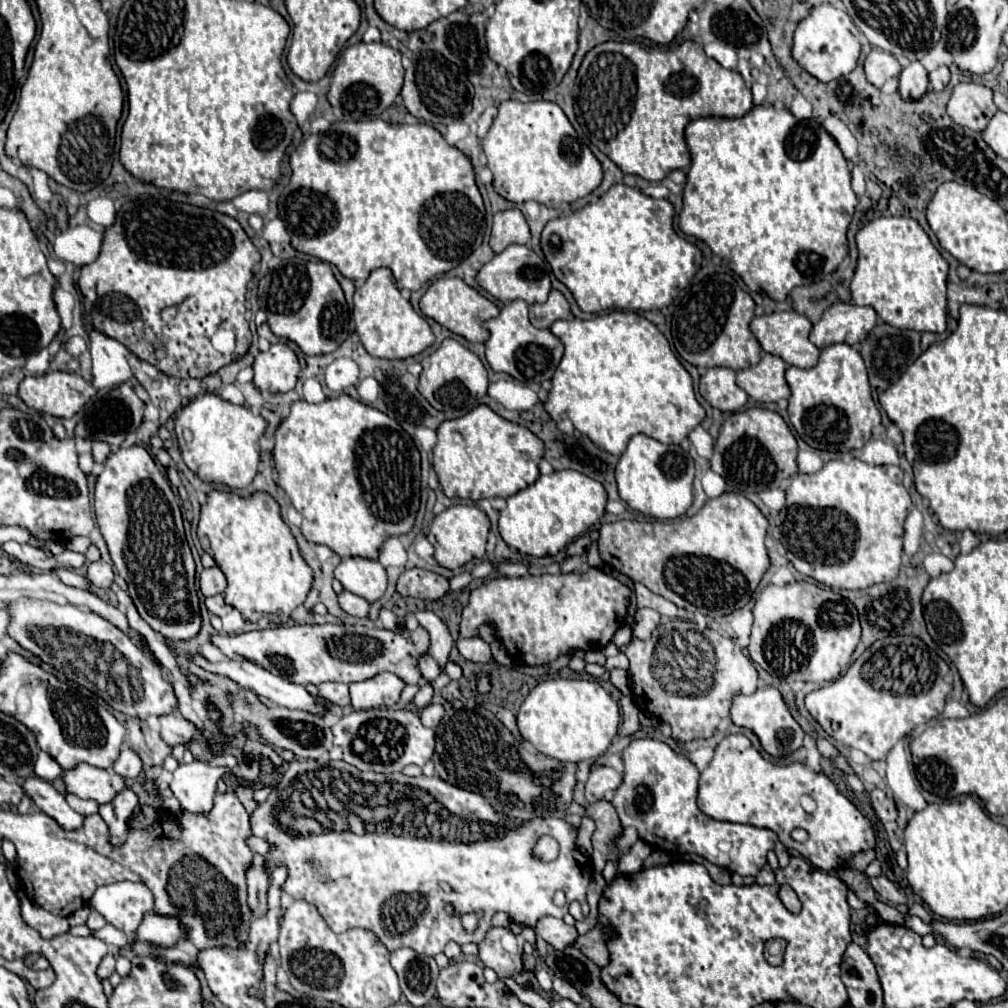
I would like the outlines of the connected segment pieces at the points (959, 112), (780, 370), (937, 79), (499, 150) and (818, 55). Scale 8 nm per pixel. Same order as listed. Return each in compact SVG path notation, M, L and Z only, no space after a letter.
M972 81L970 83L958 83L954 87L954 93L952 93L946 109L948 109L948 115L952 117L954 123L968 127L972 131L982 131L988 125L988 121L994 117L994 113L998 111L994 101L992 101L992 91L980 83L972 83Z
M764 355L758 365L736 373L736 383L756 401L780 401L790 395L790 387L784 379L786 363L776 355Z
M940 67L930 73L930 89L932 91L942 91L950 81L950 71L948 67Z
M502 101L488 135L482 139L482 149L486 153L490 171L494 173L496 193L512 203L524 203L532 199L546 207L558 209L562 203L572 203L586 197L602 181L600 161L594 157L590 147L584 147L578 141L578 135L570 125L568 117L552 101L532 101L532 103Z
M818 5L810 11L806 19L800 21L796 33L794 33L794 49L792 57L818 81L830 81L838 79L842 75L848 75L860 57L860 31L852 23L850 15L842 9L836 9L834 5Z

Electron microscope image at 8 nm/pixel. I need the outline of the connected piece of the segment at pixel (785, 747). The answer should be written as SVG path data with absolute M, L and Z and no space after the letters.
M764 687L764 689L754 691L752 695L736 695L730 715L736 725L752 729L758 735L762 747L774 757L788 755L788 753L796 751L798 747L802 747L804 731L796 723L796 719L790 715L790 711L782 699L782 693L776 687Z

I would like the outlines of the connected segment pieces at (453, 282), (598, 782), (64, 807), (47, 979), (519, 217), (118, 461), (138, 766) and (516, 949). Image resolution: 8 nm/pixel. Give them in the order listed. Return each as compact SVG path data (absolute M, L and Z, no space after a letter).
M440 277L440 279L436 279L428 287L424 297L420 299L420 309L422 309L424 315L438 321L442 327L450 329L456 335L462 335L464 339L468 339L472 343L488 339L484 323L500 313L500 309L490 299L480 295L474 287L466 285L460 277Z
M596 767L590 771L590 777L586 781L586 801L596 803L606 797L608 791L618 789L622 783L622 775L616 773L610 767Z
M30 777L24 781L24 791L34 799L40 811L44 811L48 817L52 817L64 831L76 831L84 825L84 815L76 813L64 799L62 793L58 793L48 781Z
M28 969L26 971L26 981L34 987L34 989L46 989L54 983L54 971L46 969L46 971L34 971L34 969Z
M520 209L498 211L494 215L494 227L490 235L490 247L494 253L502 253L508 245L530 243L530 229Z
M134 445L134 447L128 447L128 449L120 447L118 453L110 455L108 461L104 463L104 471L102 471L102 473L98 475L98 479L96 479L94 499L96 499L96 501L94 501L94 511L96 511L98 529L100 529L100 533L102 533L104 541L106 541L106 547L108 547L108 553L110 553L110 559L112 559L112 563L114 563L116 573L128 583L128 593L130 593L130 597L132 597L132 601L134 601L138 613L142 615L142 619L144 619L154 631L162 633L166 639L176 639L176 641L178 641L178 639L184 639L184 641L188 641L188 639L196 637L196 635L200 633L200 627L202 627L202 617L200 617L200 599L198 599L196 585L194 585L194 573L196 573L196 571L194 571L194 559L192 559L190 547L188 547L186 537L184 537L184 527L182 527L182 517L180 517L180 507L178 507L178 503L176 503L176 497L174 497L174 493L172 493L172 489L170 489L168 479L160 473L160 469L156 467L154 459L152 459L150 453L146 451L146 447L142 447L142 445Z
M122 747L122 753L114 763L114 771L126 779L138 779L142 773L142 761L138 759L138 755L134 755L134 751Z
M492 927L486 939L478 945L480 961L494 969L498 979L516 977L522 973L522 945L524 939L514 935L510 929Z

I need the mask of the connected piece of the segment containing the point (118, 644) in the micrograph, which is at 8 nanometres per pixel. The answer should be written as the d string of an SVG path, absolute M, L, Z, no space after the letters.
M32 597L8 601L4 611L10 617L8 635L20 647L56 671L62 671L70 681L102 697L112 709L136 719L150 715L162 717L178 711L178 699L172 685L162 677L160 665L104 617L70 603L60 605Z

